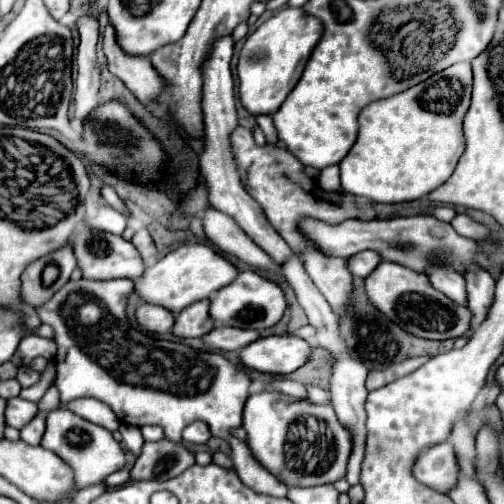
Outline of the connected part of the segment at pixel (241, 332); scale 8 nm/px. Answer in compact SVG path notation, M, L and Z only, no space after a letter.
M218 325L214 331L210 331L210 335L204 337L204 341L210 347L220 349L220 351L238 351L238 349L244 349L246 345L250 345L252 341L256 341L258 337L260 337L260 333L254 329Z

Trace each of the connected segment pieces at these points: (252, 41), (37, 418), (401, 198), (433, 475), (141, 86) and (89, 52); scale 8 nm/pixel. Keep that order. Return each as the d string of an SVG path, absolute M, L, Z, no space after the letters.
M286 7L264 21L246 41L240 51L238 77L240 99L252 115L272 115L296 87L306 67L306 61L322 37L322 21L300 7Z
M38 411L34 415L34 419L30 421L30 425L26 425L20 431L20 437L22 437L22 441L26 441L30 445L40 445L40 439L44 435L44 429L46 429L46 413L44 411Z
M456 63L426 81L368 105L358 121L360 131L352 151L340 161L342 189L378 203L416 201L454 171L464 153L462 119L472 97L472 67Z
M444 441L424 449L412 465L412 475L420 483L444 493L458 479L458 463L454 447L448 441Z
M108 23L104 29L104 55L112 75L124 81L124 85L136 95L142 105L148 105L162 89L162 79L154 73L154 67L146 57L134 57L122 51L116 41L116 31Z
M84 19L78 23L80 45L78 45L78 75L76 75L76 119L84 121L98 105L100 89L100 65L96 59L98 43L98 21Z

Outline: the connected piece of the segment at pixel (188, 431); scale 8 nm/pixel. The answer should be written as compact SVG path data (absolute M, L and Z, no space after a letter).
M194 421L194 423L190 423L190 425L184 429L182 437L184 437L184 441L188 441L188 443L206 443L212 435L210 435L210 429L208 429L208 425L206 425L204 421Z

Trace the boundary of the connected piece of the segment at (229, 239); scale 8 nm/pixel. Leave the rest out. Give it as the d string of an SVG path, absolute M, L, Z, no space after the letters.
M206 209L202 213L202 223L204 223L204 233L206 237L222 251L228 253L248 265L254 267L264 267L264 269L272 269L272 271L280 271L278 265L274 265L270 261L270 257L266 257L266 253L262 253L262 249L258 249L258 245L254 245L254 241L250 241L250 237L246 237L246 233L238 227L238 223L218 211L218 209Z

